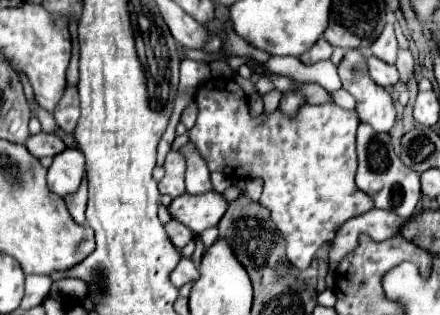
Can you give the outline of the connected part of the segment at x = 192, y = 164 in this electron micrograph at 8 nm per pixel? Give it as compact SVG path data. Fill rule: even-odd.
M186 143L180 149L180 155L186 159L186 191L192 195L200 195L204 191L210 191L210 171L206 167L206 161L196 153L196 145Z

